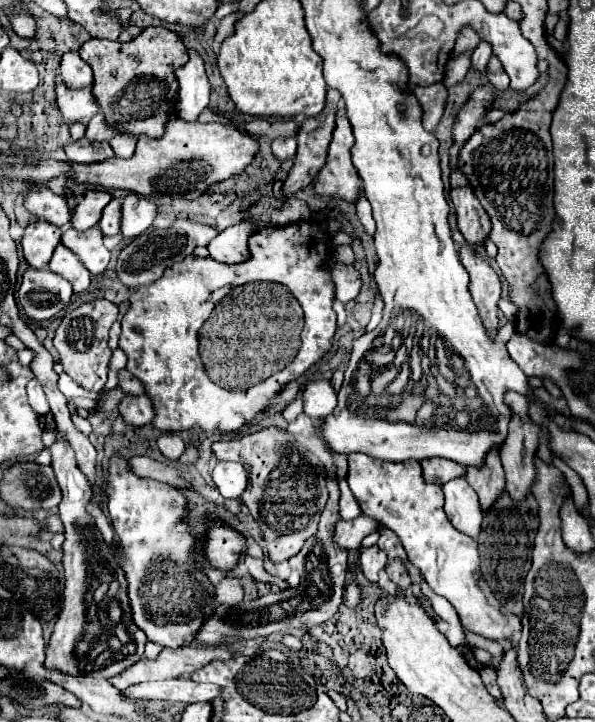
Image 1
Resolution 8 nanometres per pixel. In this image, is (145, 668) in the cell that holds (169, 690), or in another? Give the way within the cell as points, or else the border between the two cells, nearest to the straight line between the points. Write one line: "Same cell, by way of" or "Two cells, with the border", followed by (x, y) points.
Two cells, with the border (121, 691), (124, 691), (124, 689), (134, 686), (138, 683), (179, 678)

